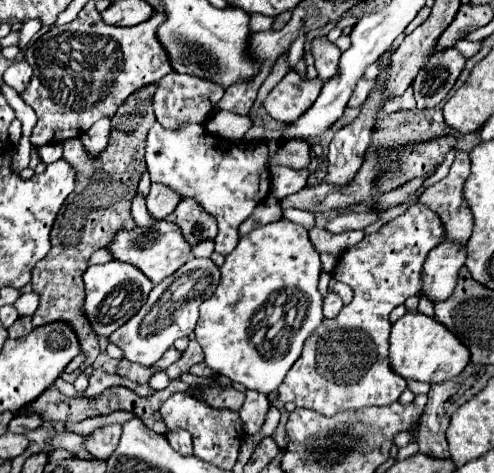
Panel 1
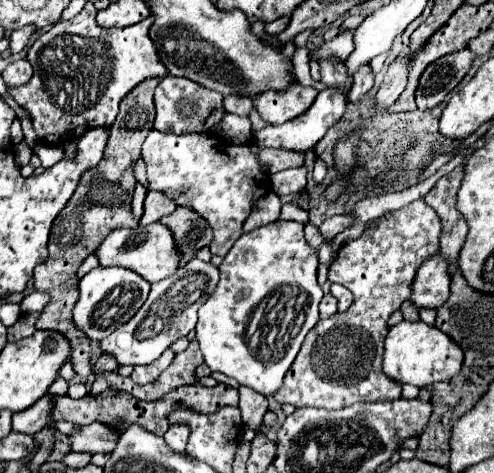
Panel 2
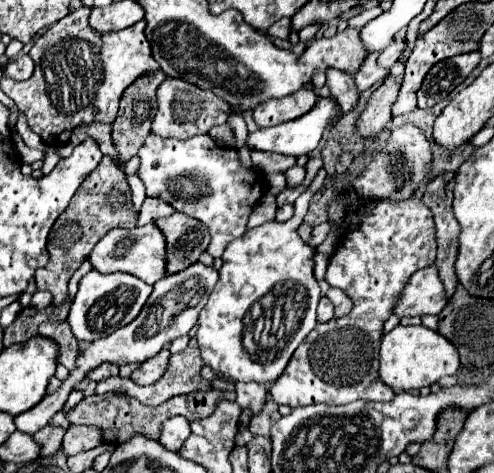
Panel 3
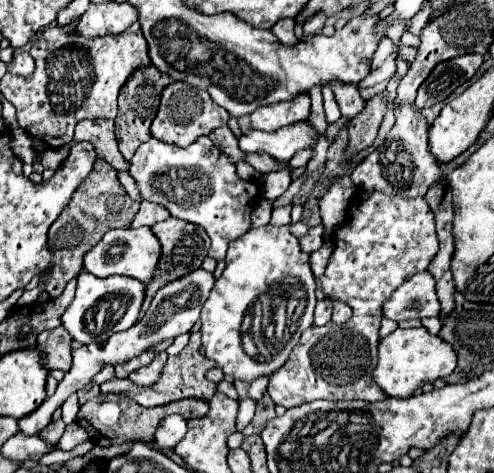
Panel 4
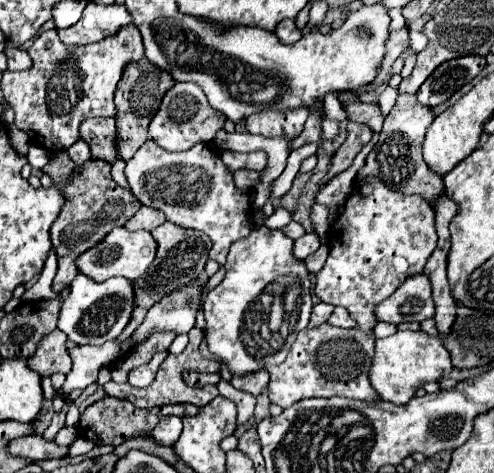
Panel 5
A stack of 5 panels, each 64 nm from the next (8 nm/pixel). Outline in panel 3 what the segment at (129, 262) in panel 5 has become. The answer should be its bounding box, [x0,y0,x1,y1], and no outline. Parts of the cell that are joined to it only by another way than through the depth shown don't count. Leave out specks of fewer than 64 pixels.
[90,224,166,284]

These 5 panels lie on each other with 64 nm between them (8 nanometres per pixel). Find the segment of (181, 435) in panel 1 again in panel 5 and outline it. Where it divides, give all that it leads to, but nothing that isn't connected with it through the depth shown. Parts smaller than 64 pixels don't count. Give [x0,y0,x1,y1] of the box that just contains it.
[152,416,182,446]

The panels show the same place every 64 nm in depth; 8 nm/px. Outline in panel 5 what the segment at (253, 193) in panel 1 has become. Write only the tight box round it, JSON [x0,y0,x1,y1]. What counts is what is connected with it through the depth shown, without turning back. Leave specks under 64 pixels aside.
[126,140,254,264]

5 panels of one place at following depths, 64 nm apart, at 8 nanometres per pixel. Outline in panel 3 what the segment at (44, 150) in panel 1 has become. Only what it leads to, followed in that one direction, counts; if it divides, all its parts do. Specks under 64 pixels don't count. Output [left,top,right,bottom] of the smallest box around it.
[41,144,61,175]

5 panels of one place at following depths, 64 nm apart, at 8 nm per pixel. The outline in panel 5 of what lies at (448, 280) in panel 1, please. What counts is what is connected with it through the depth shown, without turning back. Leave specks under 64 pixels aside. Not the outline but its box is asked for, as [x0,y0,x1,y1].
[376,276,434,324]

